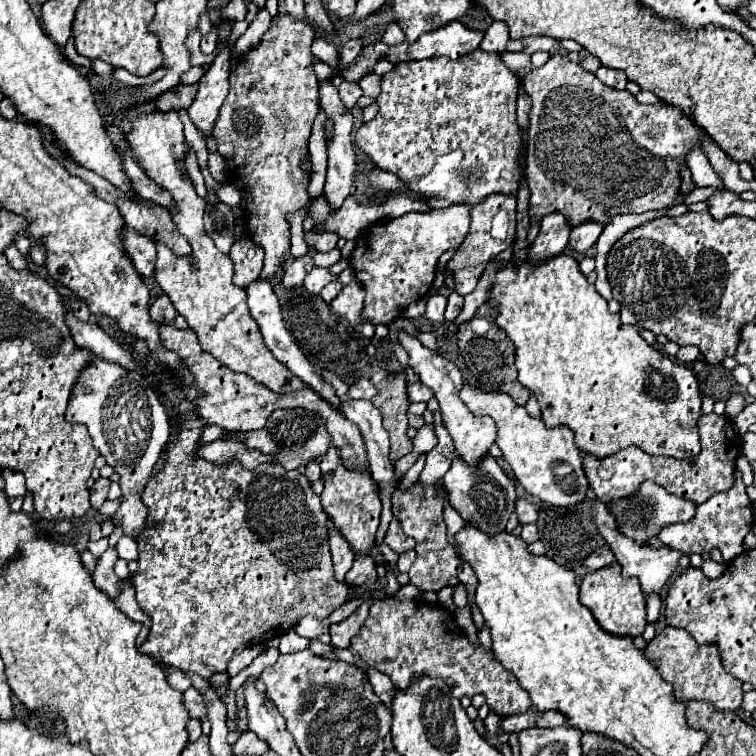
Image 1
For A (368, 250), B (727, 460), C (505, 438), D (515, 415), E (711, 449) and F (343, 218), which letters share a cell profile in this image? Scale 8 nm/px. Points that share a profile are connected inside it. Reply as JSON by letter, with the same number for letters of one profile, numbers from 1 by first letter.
{"A":1,"B":2,"C":3,"D":3,"E":2,"F":4}

